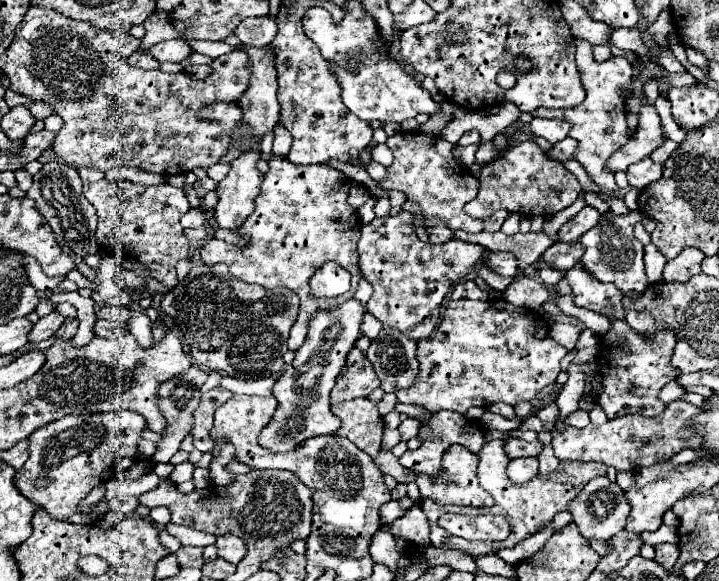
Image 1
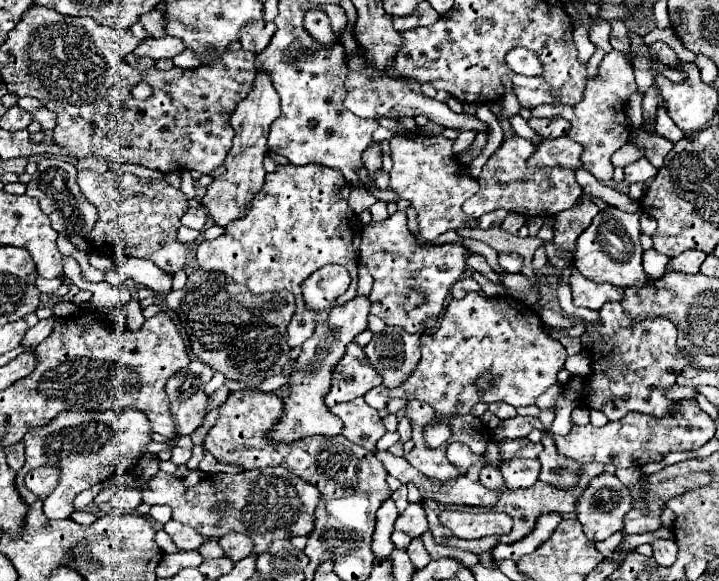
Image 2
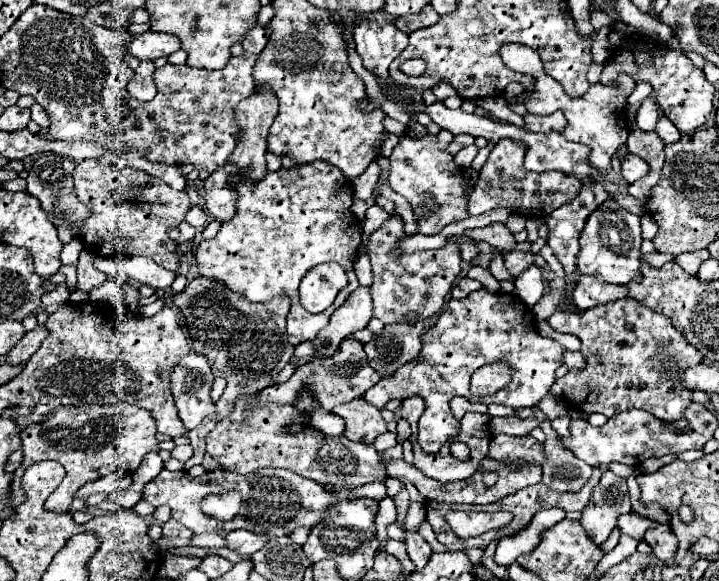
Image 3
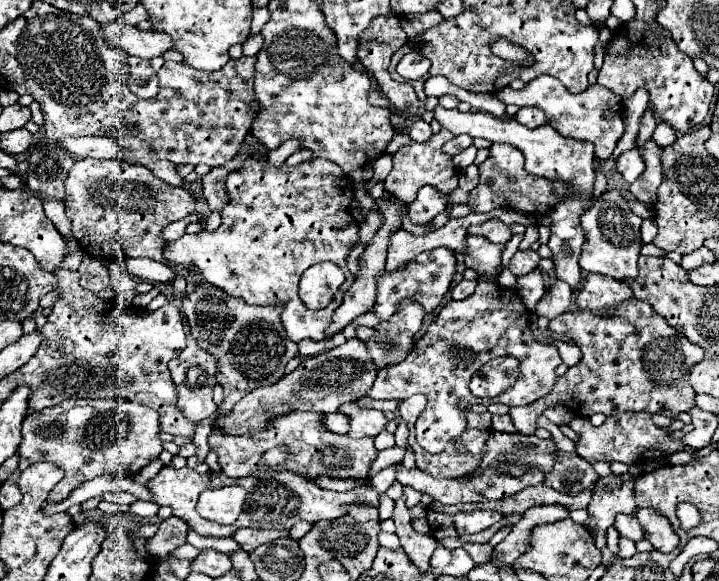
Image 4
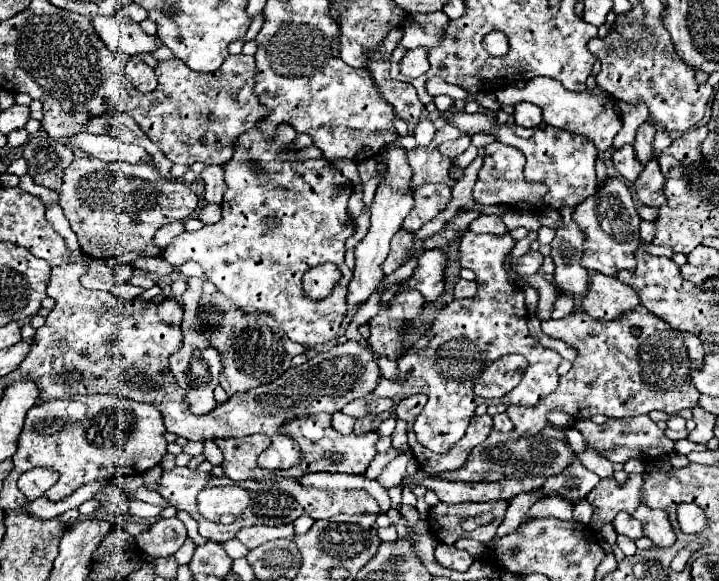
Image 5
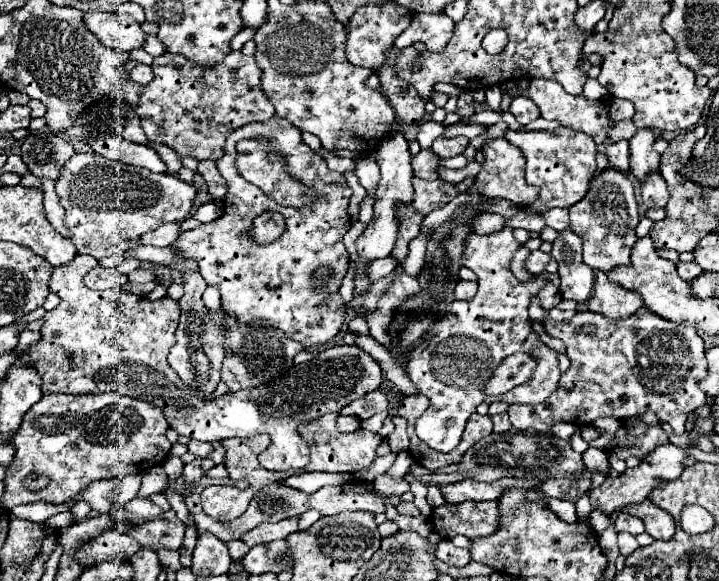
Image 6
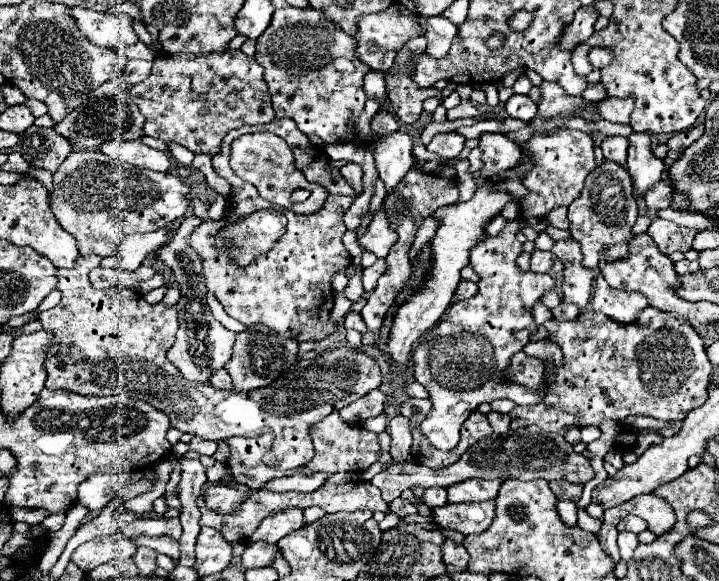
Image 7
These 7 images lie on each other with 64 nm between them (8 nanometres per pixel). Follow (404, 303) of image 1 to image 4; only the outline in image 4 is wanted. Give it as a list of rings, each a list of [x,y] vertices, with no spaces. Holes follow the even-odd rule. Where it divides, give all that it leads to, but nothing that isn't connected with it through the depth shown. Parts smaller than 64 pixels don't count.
[[[448,248],[422,252],[404,268],[390,274],[384,272],[378,278],[378,294],[376,294],[376,304],[374,304],[376,316],[380,320],[388,320],[398,310],[398,304],[402,298],[416,298],[416,302],[420,302],[426,312],[432,312],[442,302],[444,294],[448,292],[454,272],[456,272],[456,258],[454,258],[454,252]],[[524,250],[524,252],[516,252],[514,258],[510,260],[510,272],[516,276],[524,276],[530,274],[534,268],[538,268],[540,256],[534,250]]]

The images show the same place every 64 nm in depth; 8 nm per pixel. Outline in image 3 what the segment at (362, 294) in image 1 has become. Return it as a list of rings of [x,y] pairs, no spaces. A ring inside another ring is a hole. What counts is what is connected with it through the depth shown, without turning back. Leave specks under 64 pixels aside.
[[[358,254],[354,262],[354,272],[360,280],[360,284],[372,284],[372,266],[368,254]]]

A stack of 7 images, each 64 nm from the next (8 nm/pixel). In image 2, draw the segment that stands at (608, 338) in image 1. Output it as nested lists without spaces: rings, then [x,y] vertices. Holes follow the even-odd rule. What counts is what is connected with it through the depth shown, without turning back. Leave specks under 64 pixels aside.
[[[608,302],[598,310],[598,322],[582,322],[586,326],[582,336],[588,336],[592,340],[590,348],[590,360],[592,360],[592,372],[584,378],[580,404],[590,410],[600,410],[608,416],[608,420],[618,420],[628,412],[644,412],[654,418],[668,418],[678,412],[678,400],[668,400],[666,390],[676,384],[676,378],[680,372],[692,364],[692,354],[688,354],[684,348],[676,344],[678,330],[676,326],[662,318],[644,318],[634,320],[628,316],[628,312],[622,308],[622,302]]]

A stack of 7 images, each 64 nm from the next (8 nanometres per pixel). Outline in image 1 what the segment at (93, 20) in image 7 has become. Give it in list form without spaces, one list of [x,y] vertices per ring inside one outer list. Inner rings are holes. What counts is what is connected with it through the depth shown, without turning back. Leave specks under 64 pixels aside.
[[[172,38],[172,40],[158,42],[158,44],[150,46],[144,52],[154,56],[158,62],[180,62],[180,60],[184,60],[192,52],[192,48],[184,40],[174,40]]]

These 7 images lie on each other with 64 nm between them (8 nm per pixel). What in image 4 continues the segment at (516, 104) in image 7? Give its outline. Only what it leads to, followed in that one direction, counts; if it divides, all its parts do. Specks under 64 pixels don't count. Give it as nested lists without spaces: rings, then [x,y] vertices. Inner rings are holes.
[[[532,106],[520,108],[520,112],[514,116],[514,120],[518,120],[520,124],[524,124],[528,128],[538,128],[538,126],[548,124],[544,112],[540,112],[540,108],[532,108]]]

